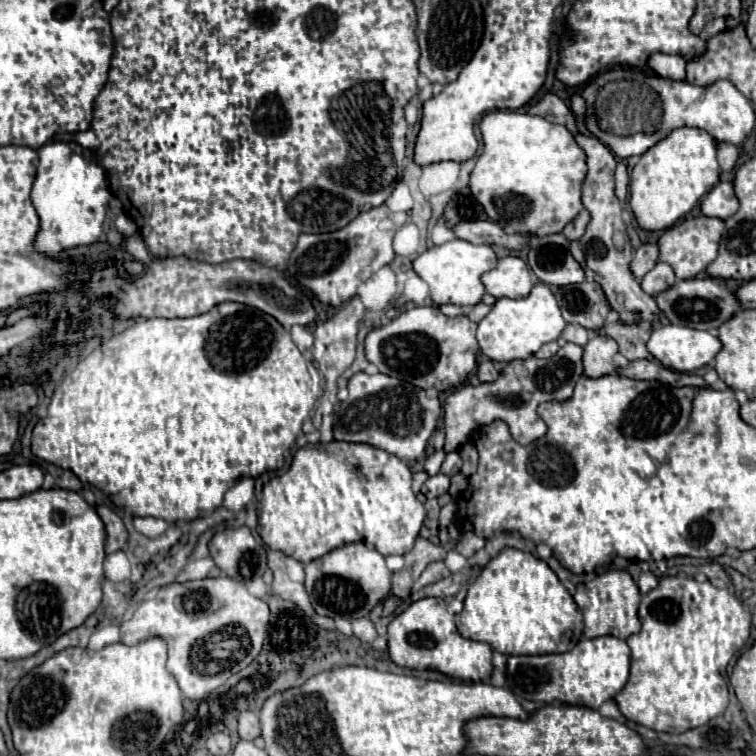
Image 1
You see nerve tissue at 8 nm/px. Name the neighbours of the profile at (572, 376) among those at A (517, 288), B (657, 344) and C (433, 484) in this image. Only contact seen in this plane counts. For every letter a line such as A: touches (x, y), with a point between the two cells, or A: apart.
A: apart
B: apart
C: apart

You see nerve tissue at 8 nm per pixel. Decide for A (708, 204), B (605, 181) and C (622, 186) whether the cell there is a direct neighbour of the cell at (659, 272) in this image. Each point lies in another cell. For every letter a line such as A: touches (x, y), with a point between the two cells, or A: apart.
A: apart
B: touches (645, 291)
C: apart

